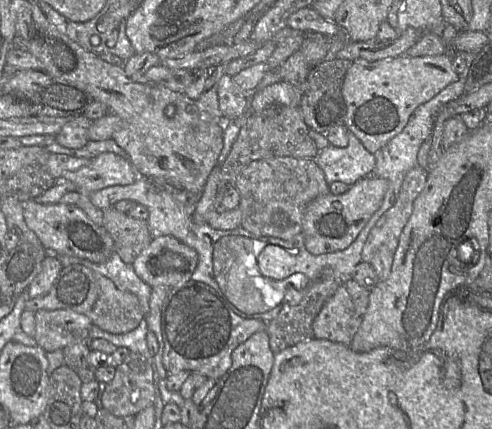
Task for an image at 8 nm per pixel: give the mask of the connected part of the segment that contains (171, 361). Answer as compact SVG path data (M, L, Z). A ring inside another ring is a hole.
M190 279L168 290L161 309L161 332L164 343L162 364L168 375L180 371L198 373L210 379L221 378L231 366L234 349L250 336L266 329L267 323L259 319L243 319L236 315L224 299L211 286Z

